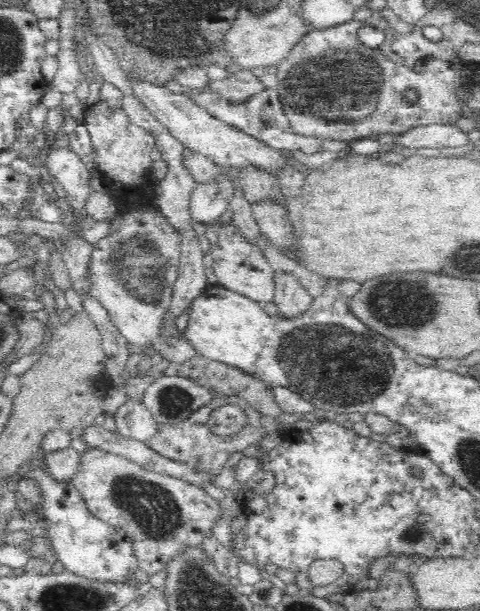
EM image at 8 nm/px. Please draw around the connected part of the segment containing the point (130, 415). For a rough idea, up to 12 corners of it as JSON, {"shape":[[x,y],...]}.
{"shape":[[128,399],[113,417],[116,432],[143,443],[160,425]]}

